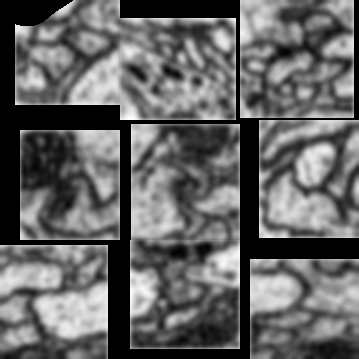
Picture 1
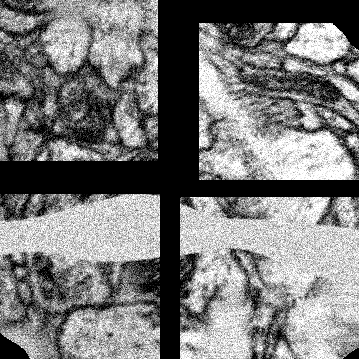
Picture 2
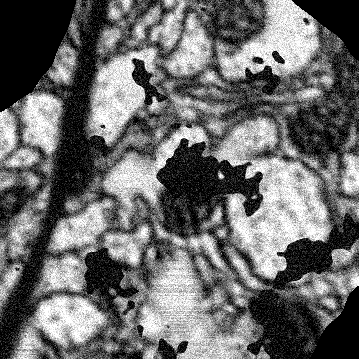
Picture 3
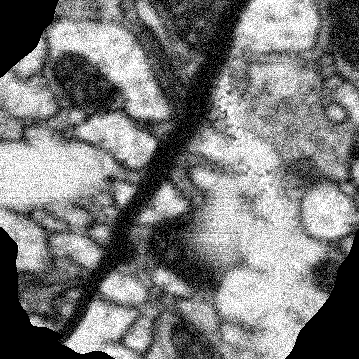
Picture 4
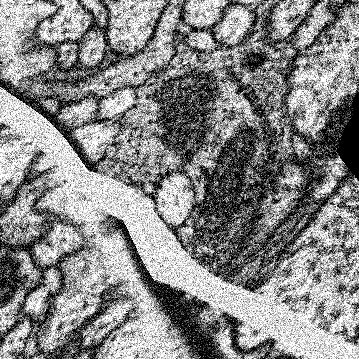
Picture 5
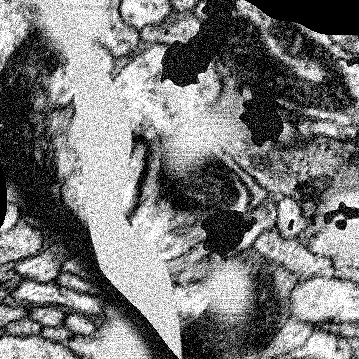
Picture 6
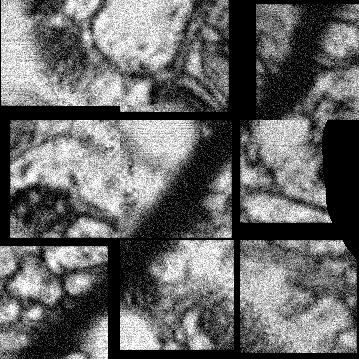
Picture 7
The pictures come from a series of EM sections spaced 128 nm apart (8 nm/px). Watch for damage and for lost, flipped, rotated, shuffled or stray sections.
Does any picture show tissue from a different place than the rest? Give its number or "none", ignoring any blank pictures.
5

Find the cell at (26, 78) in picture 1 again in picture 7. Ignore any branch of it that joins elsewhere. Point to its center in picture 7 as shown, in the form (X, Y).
(82, 2)

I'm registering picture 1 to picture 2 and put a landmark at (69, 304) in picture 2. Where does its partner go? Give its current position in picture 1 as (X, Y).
(163, 110)

